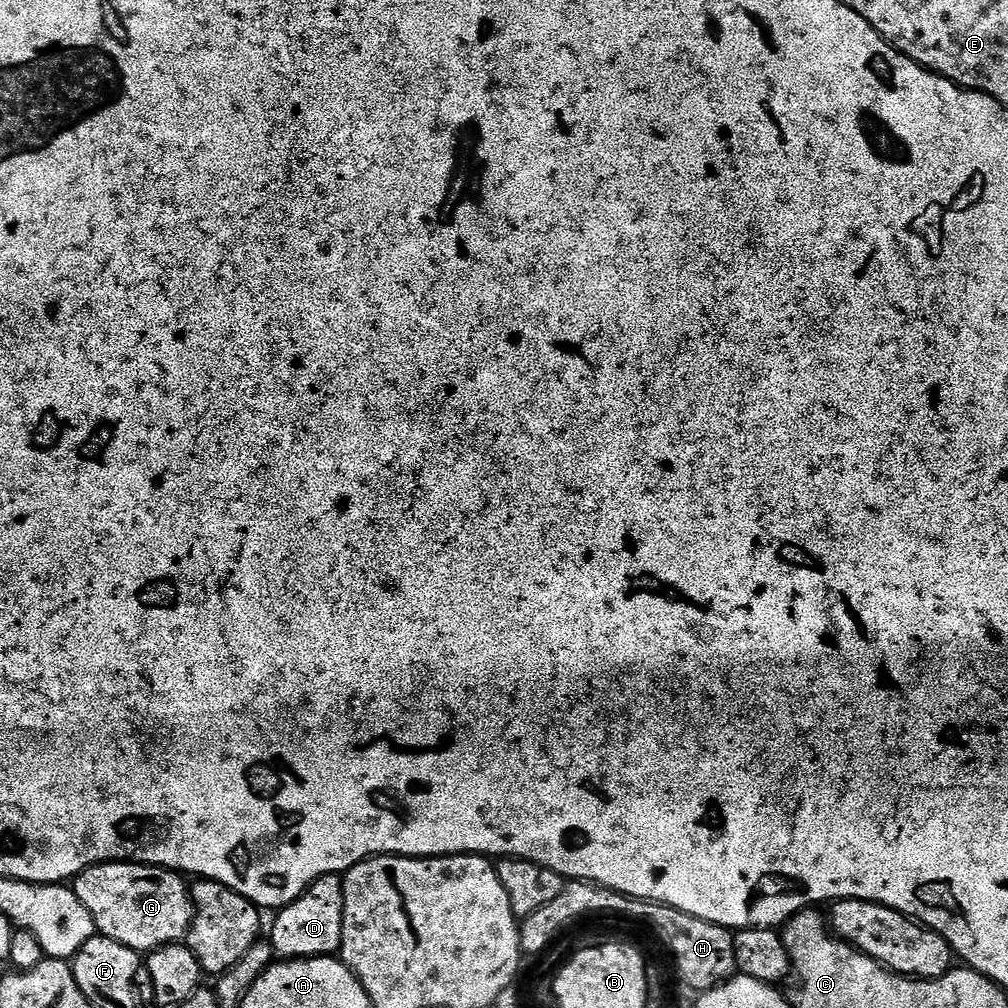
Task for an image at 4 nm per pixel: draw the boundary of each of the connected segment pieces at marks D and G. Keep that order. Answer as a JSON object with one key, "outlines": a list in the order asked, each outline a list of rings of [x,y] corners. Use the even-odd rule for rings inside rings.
{"outlines":[[[[339,875],[323,876],[313,882],[294,902],[275,913],[270,943],[277,957],[302,960],[339,953],[344,917],[344,881]]],[[[113,862],[96,864],[80,872],[70,887],[78,902],[90,910],[99,935],[133,948],[135,952],[147,954],[155,948],[183,941],[192,927],[192,894],[184,880],[181,873],[170,872],[167,868]]]]}

